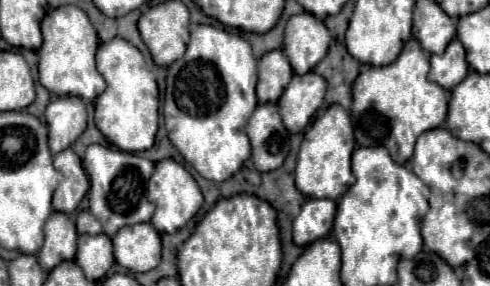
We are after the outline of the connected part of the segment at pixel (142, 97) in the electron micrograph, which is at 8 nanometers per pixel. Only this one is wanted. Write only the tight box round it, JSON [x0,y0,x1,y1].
[95,36,159,152]

